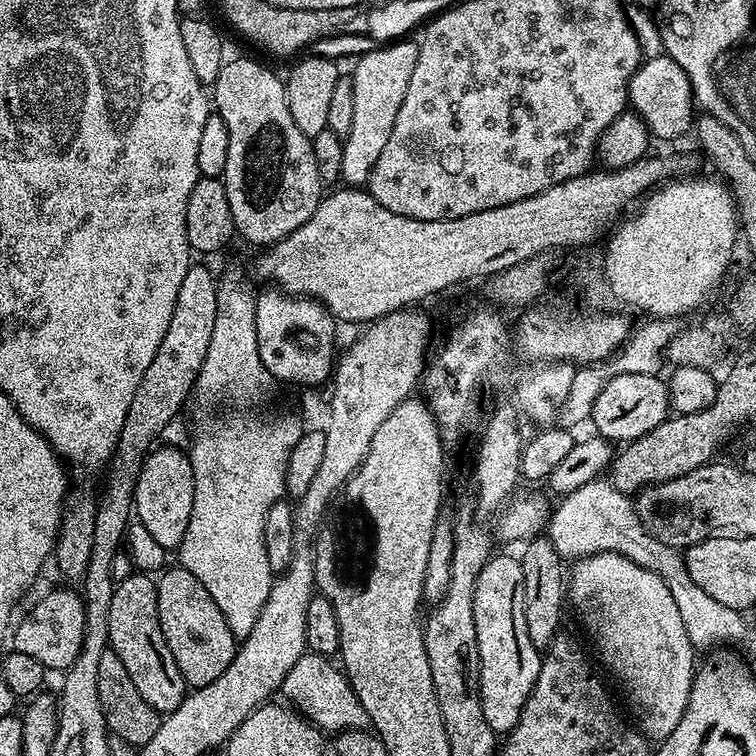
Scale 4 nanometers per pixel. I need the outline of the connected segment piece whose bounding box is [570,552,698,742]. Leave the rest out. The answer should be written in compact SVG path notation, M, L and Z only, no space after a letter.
M596 552L593 556L581 556L573 564L576 565L570 568L571 607L572 604L576 607L589 634L596 636L596 652L601 662L620 679L636 711L635 723L639 731L649 741L664 740L674 734L674 726L678 726L678 722L682 722L682 714L686 714L692 680L698 671L698 652L686 634L686 626L682 626L682 614L678 614L678 605L674 602L674 594L670 594L670 586L662 582L657 572L646 570L646 566L638 566L638 562L617 552Z

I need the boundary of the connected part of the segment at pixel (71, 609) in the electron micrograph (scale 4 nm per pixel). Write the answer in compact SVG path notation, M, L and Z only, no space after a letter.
M64 588L48 592L29 610L28 617L18 624L10 636L11 647L15 651L38 658L45 670L66 670L74 658L78 658L84 637L84 597L79 591L67 592Z

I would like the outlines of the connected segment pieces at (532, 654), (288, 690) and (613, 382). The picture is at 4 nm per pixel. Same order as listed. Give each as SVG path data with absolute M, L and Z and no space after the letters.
M493 555L482 568L474 586L474 630L478 638L480 659L480 701L482 714L490 722L490 730L507 734L514 730L526 700L534 690L542 663L541 649L534 646L526 630L526 614L522 606L524 575L514 555Z
M306 652L286 674L281 693L290 700L288 702L302 716L323 731L328 730L332 732L331 734L338 734L342 731L371 731L373 722L370 714L358 702L347 675L332 663L334 662L320 653Z
M618 374L612 376L602 386L598 398L594 398L590 424L595 431L609 442L627 442L642 438L642 434L650 434L654 426L658 426L670 415L668 386L659 375Z

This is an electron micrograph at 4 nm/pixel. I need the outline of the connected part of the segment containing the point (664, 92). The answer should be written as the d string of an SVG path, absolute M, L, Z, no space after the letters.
M666 54L663 56L650 56L641 63L640 69L632 75L628 87L628 103L646 122L649 133L660 140L676 140L679 136L689 135L694 124L694 97L692 83L678 66Z

